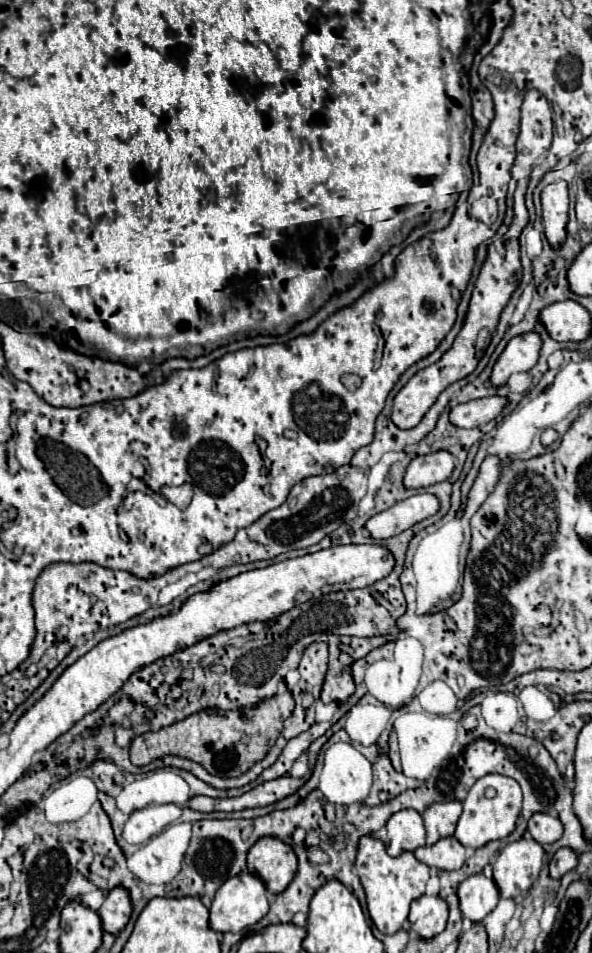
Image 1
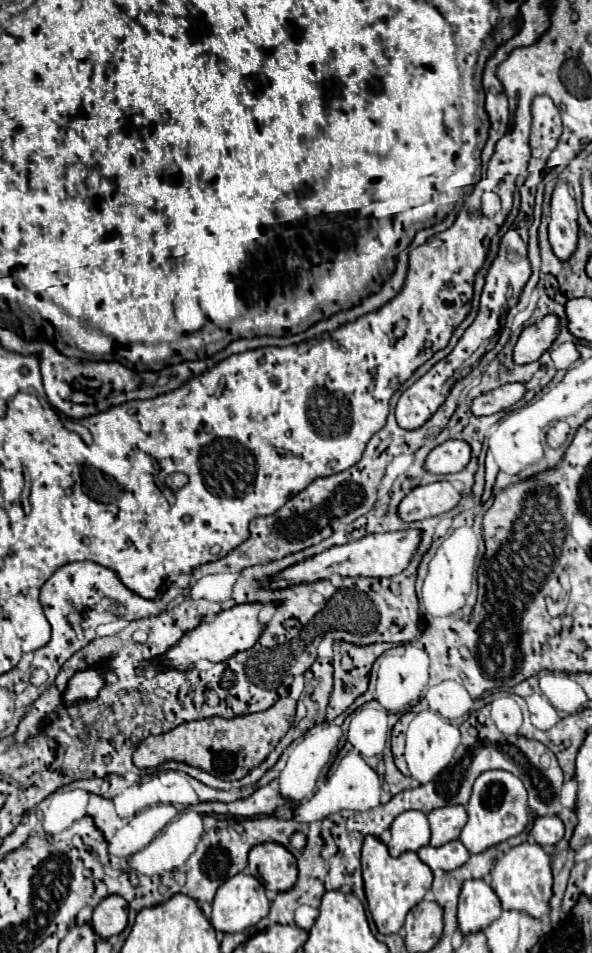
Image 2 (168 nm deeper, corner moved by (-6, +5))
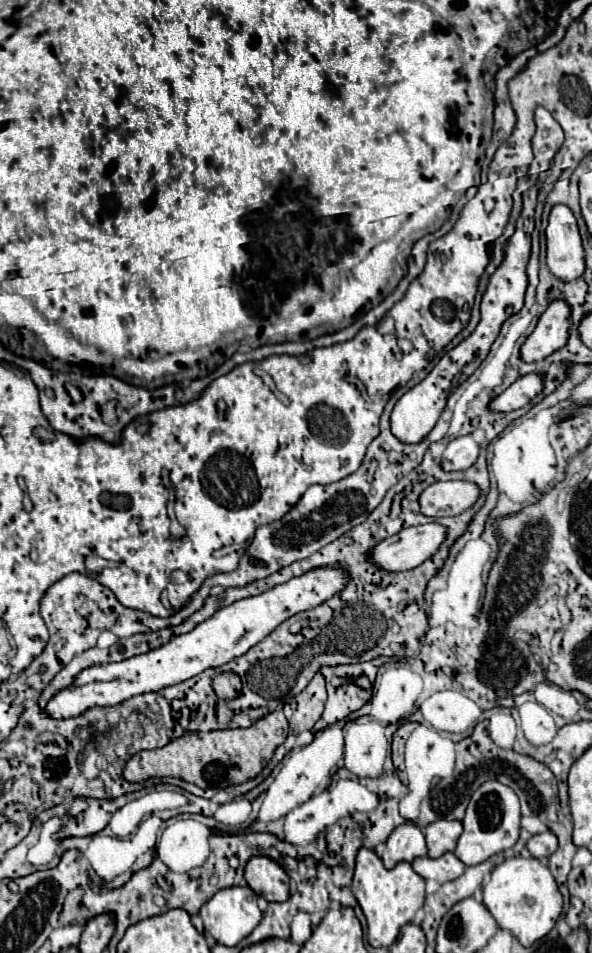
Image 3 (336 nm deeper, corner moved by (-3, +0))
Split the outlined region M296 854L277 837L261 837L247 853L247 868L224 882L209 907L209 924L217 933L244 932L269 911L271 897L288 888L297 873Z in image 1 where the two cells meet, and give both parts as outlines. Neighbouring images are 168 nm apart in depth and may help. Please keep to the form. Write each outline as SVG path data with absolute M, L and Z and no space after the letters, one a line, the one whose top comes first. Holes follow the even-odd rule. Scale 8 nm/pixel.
M261 837L247 853L247 871L264 883L270 897L288 888L297 873L296 854L277 837Z
M247 869L224 882L209 907L209 924L217 933L244 932L258 923L269 911L270 894L259 877L251 875Z

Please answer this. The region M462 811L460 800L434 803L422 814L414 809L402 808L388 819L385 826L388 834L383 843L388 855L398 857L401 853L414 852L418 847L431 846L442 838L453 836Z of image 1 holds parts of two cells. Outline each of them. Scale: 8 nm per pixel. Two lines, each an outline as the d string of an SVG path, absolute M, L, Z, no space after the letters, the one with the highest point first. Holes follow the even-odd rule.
M460 800L430 805L421 814L426 831L425 846L434 845L442 838L453 836L462 811L463 806Z
M414 809L397 811L386 823L385 849L390 857L398 857L401 853L414 852L425 846L426 831L421 813Z

